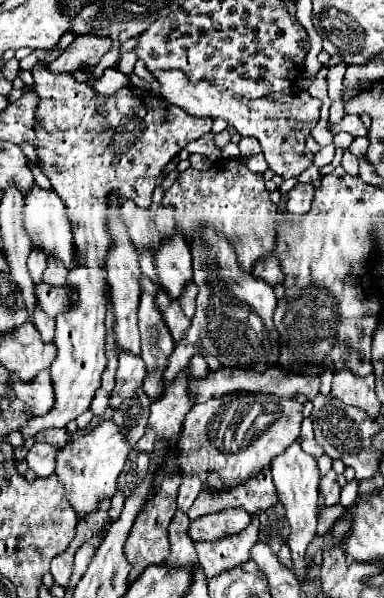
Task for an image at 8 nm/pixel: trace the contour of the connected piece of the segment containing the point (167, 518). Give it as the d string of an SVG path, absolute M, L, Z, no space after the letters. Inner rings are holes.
M170 474L162 480L158 492L144 504L144 508L140 510L140 514L136 516L136 522L130 530L130 536L124 544L124 552L128 562L132 564L128 582L134 582L150 564L162 564L168 556L168 524L172 522L174 514L176 514L176 496L178 496L178 488L182 484L182 476L180 474Z

